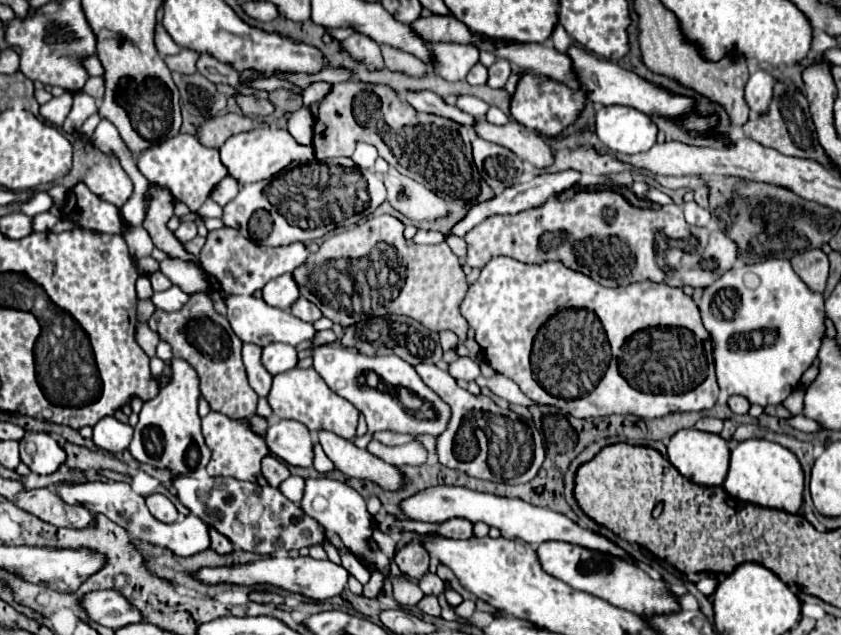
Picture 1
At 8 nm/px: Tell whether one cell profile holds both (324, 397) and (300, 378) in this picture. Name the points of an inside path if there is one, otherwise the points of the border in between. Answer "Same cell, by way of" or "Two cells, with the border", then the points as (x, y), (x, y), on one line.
Same cell, by way of (307, 395)

